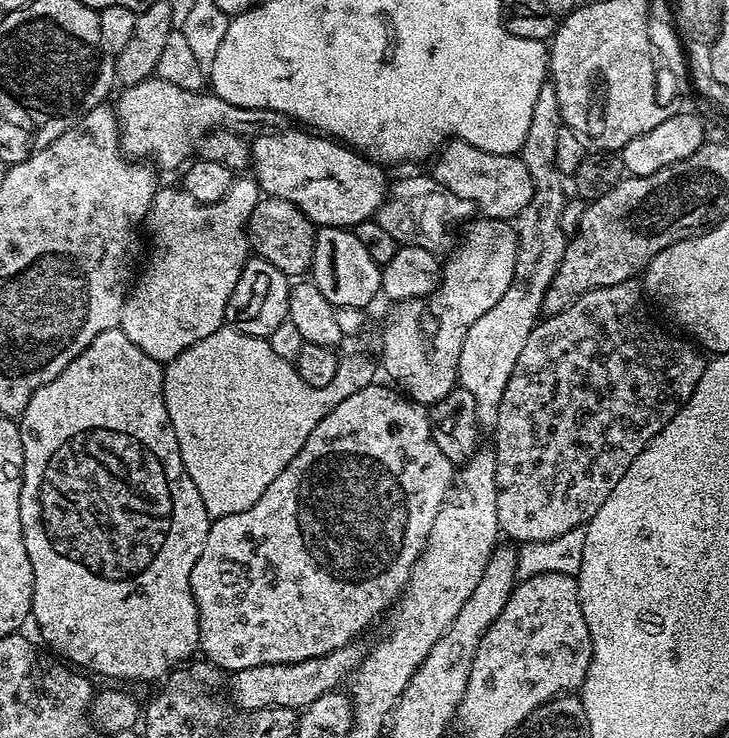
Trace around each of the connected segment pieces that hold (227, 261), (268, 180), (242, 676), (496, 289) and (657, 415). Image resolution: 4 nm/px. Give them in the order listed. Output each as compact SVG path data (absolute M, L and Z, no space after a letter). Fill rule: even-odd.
M161 187L157 191L146 217L146 228L152 231L152 253L148 256L148 265L145 266L144 273L142 273L142 268L142 271L135 277L134 283L131 285L128 297L125 298L124 305L122 306L122 314L120 315L120 323L118 325L120 331L126 334L126 338L130 338L130 342L134 342L134 346L138 346L138 350L150 354L150 358L167 362L174 359L178 354L182 354L190 346L197 344L202 338L214 334L222 327L226 302L230 302L230 294L234 294L234 286L238 286L238 274L242 274L244 264L250 258L247 230L250 214L254 214L252 204L221 204L220 201L213 204L203 204L202 202L184 204L184 191L179 187Z
M289 126L283 132L271 132L265 136L255 137L251 141L252 163L251 171L255 181L260 185L261 193L278 198L286 198L286 202L294 202L312 219L313 224L325 228L355 229L364 220L375 217L376 211L388 196L390 179L383 167L375 160L361 156L359 151L353 150L335 139L324 134L313 134L308 130L295 132L295 127Z
M353 642L325 656L306 658L302 662L263 664L233 672L230 676L232 700L240 707L240 710L270 706L286 706L303 710L306 706L310 706L310 702L314 702L314 698L322 698L322 694L337 691L351 677L364 657L363 649L360 650L357 646L358 644Z
M476 218L471 221L463 229L462 239L457 243L454 251L443 261L442 275L440 283L437 284L436 290L431 292L427 298L417 298L415 300L401 300L395 305L396 308L388 316L388 325L384 328L384 362L382 358L382 368L388 371L387 379L395 382L402 389L405 396L409 400L416 401L417 404L431 406L437 404L442 398L446 398L452 393L452 389L458 384L458 360L462 354L462 342L466 342L466 330L470 330L470 326L474 326L474 322L478 322L478 318L482 318L482 314L486 314L486 310L491 310L498 302L498 298L502 298L502 294L506 294L506 290L510 287L510 282L514 278L514 262L518 258L518 238L516 237L516 229L509 221L506 220L490 220L487 218Z
M639 279L590 290L566 310L541 319L526 338L494 425L496 509L500 531L509 541L550 542L566 530L587 525L634 458L694 394L706 363L701 349L663 332L652 321L644 296Z

